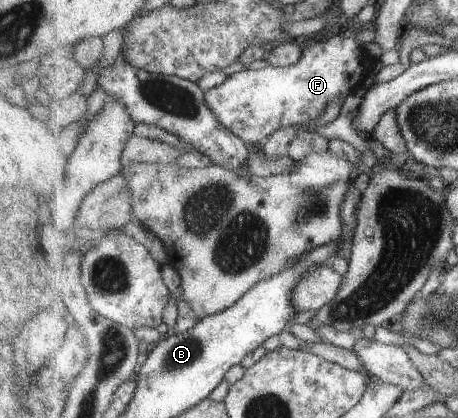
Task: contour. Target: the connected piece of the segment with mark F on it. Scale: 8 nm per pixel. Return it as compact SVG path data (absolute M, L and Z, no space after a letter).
M350 26L347 30L341 31L323 42L303 45L301 60L297 61L291 68L275 68L268 65L262 69L243 68L235 74L231 74L225 82L205 90L205 100L208 109L219 118L217 122L225 128L229 128L233 134L242 138L250 146L257 144L260 146L274 132L280 128L293 126L295 124L305 124L309 120L317 120L325 114L327 106L333 104L335 100L347 100L355 88L361 88L365 80L369 78L376 58L373 58L361 48L362 44L357 42L358 28Z

